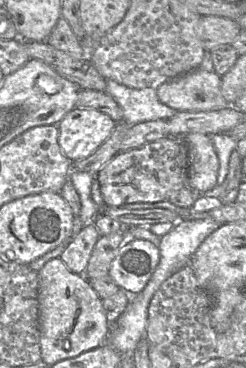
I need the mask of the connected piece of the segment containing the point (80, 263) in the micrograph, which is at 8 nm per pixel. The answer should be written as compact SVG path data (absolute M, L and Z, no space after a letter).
M89 222L73 236L60 256L65 265L74 273L84 275L93 249L100 237L94 224Z

